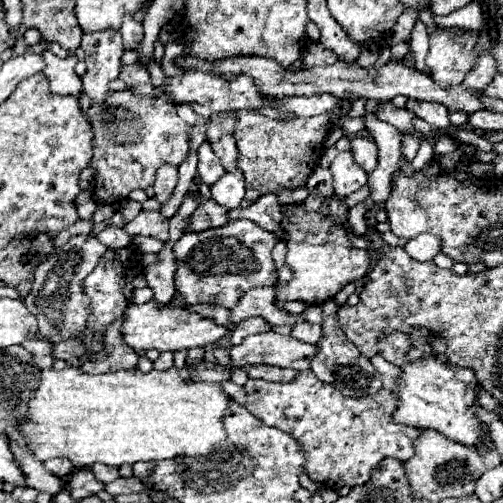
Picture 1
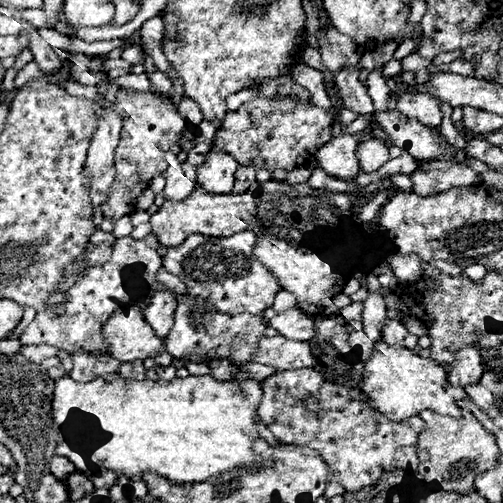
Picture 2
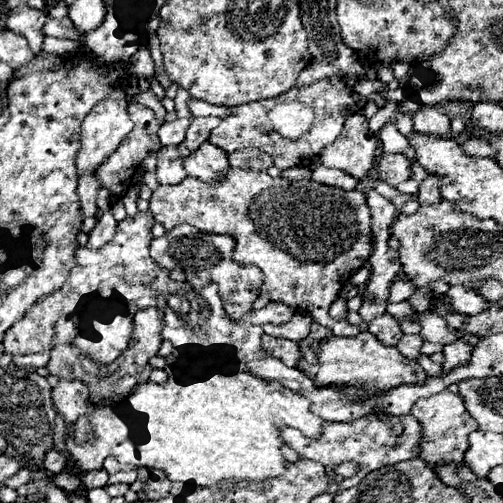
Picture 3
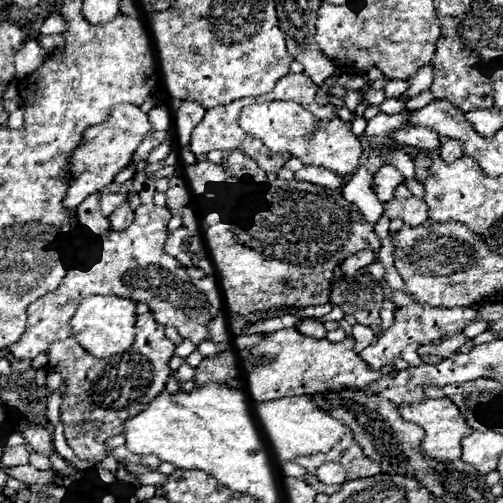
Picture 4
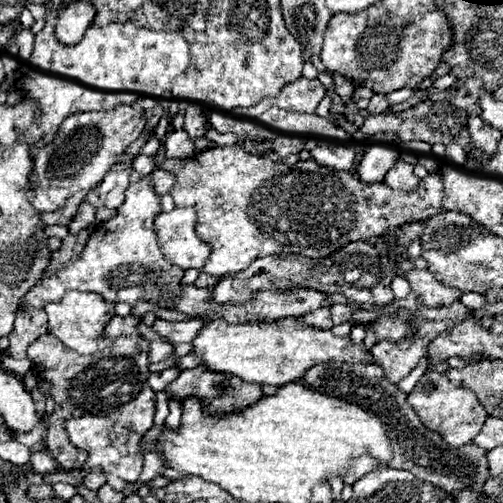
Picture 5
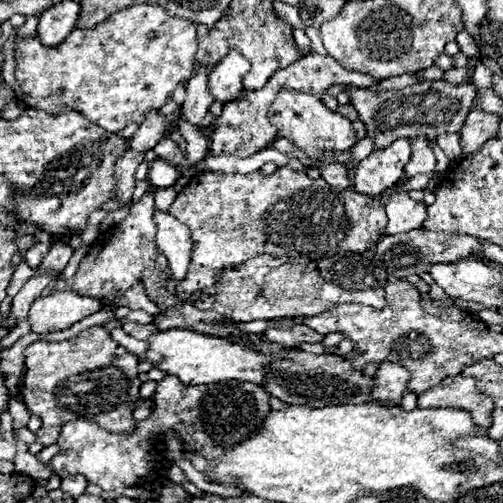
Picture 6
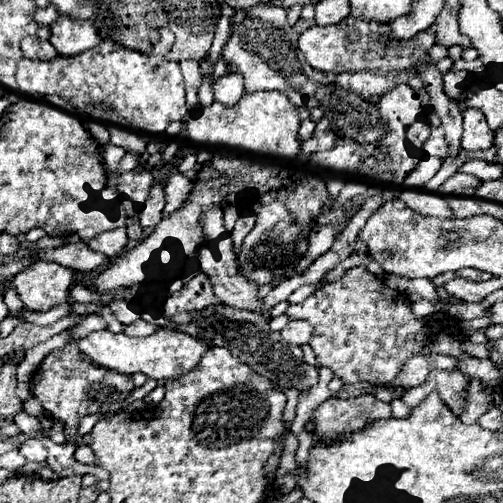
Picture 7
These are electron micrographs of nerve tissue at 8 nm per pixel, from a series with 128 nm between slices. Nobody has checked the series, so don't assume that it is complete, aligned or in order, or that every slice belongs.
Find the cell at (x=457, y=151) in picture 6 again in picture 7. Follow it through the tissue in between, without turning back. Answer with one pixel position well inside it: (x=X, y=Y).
(x=436, y=145)

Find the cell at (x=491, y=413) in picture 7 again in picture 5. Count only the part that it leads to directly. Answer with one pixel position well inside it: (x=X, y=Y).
(x=502, y=462)

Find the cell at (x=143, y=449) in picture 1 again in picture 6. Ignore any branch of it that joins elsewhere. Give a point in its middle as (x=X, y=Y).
(x=319, y=458)

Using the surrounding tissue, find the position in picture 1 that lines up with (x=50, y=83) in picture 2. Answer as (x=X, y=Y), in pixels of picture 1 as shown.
(x=44, y=78)

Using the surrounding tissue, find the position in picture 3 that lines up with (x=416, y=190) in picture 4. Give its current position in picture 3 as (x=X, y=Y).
(x=429, y=185)

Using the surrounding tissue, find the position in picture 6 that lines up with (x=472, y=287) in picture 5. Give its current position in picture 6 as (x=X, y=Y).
(x=481, y=300)

